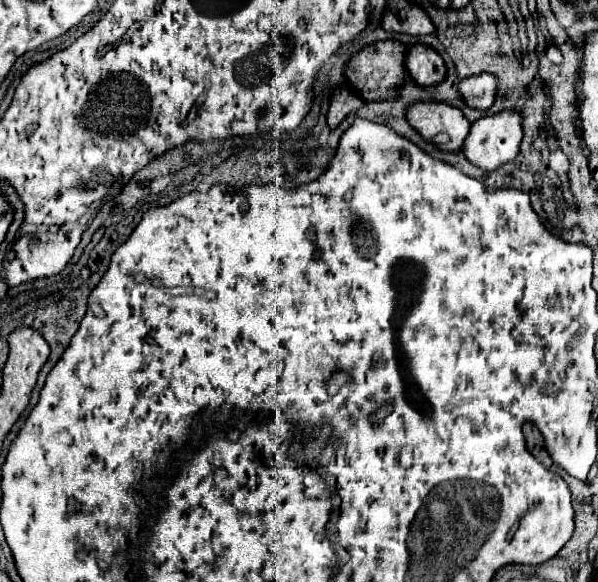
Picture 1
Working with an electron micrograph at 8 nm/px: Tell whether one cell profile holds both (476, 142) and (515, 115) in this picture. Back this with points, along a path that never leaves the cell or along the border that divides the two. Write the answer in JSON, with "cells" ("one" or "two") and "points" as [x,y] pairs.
{"cells":"one","points":[[476,138]]}

